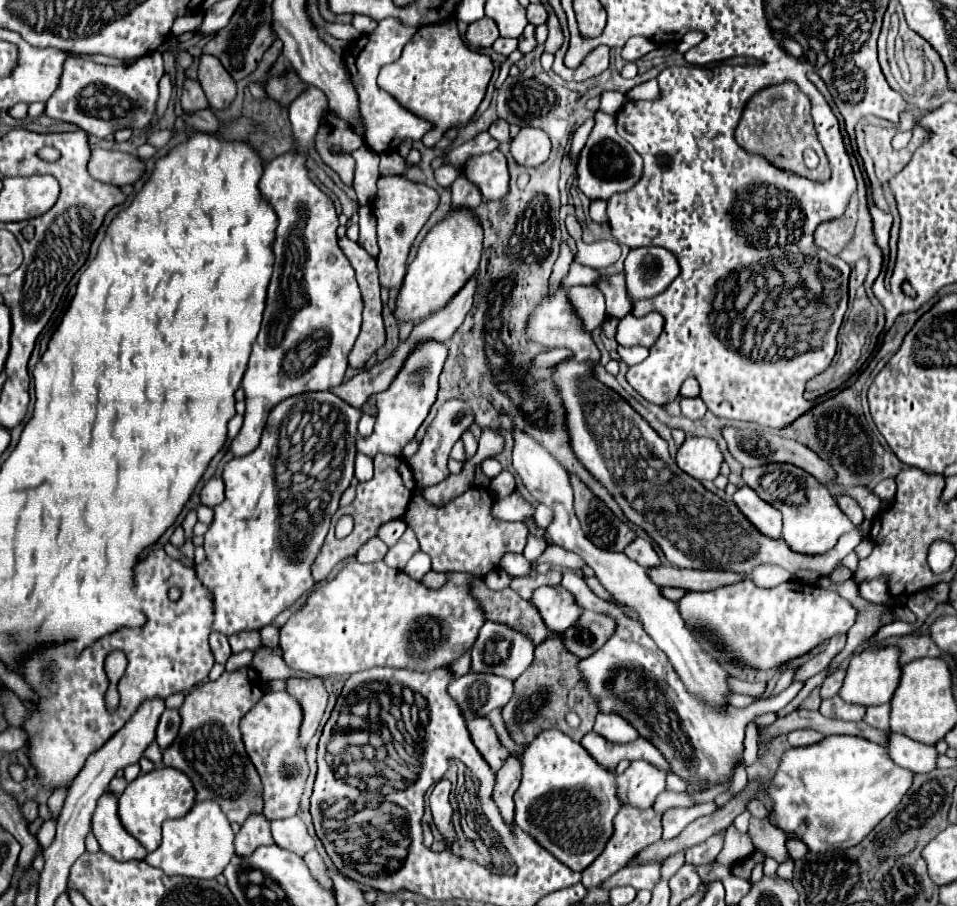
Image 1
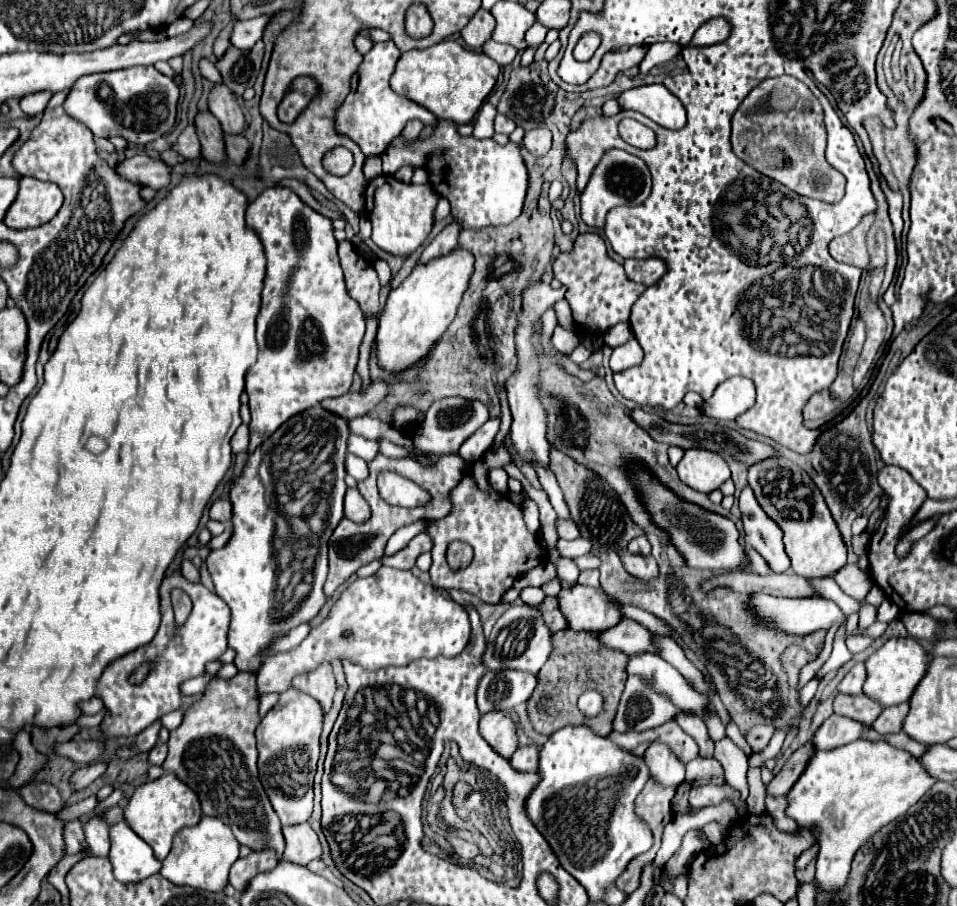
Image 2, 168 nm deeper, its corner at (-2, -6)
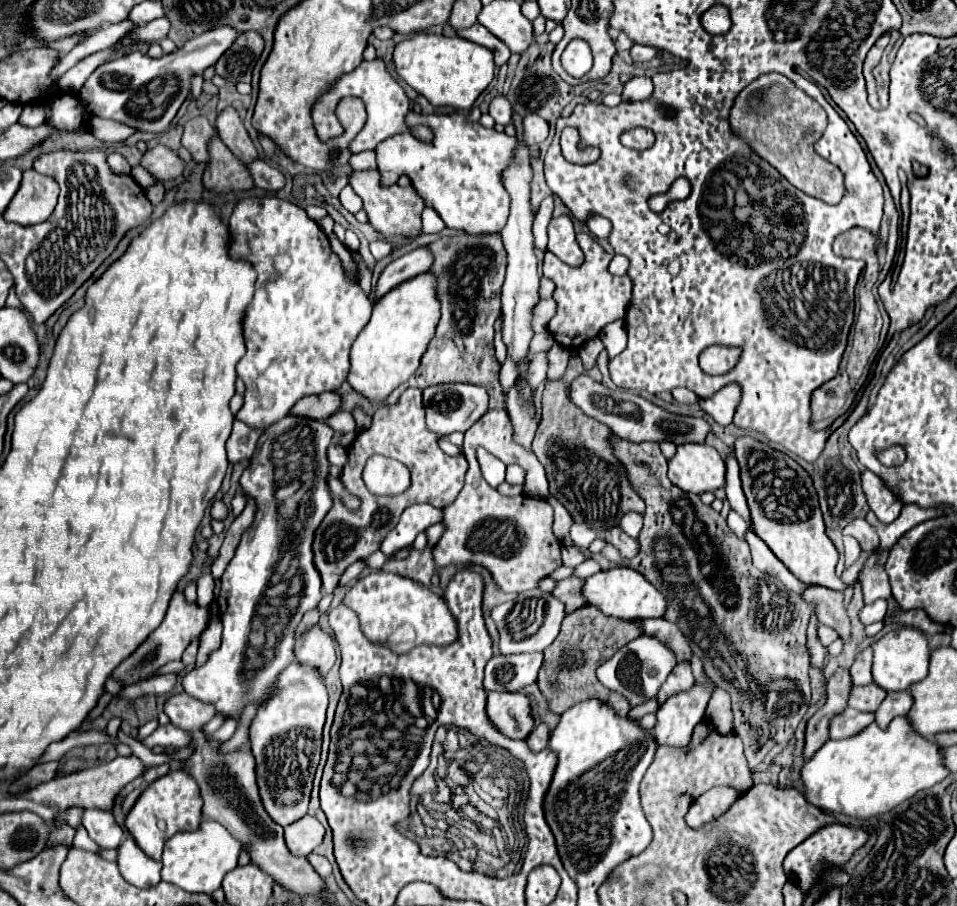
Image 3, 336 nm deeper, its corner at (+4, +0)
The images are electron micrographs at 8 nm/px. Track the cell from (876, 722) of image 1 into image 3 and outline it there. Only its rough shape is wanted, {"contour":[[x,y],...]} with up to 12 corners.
{"contour":[[888,692],[874,712],[876,724],[884,730],[896,716],[906,716],[912,696]]}

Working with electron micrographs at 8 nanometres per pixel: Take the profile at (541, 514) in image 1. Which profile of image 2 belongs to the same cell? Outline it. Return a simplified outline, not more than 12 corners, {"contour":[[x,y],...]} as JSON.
{"contour":[[558,520],[560,538],[574,540],[580,530],[572,520]]}

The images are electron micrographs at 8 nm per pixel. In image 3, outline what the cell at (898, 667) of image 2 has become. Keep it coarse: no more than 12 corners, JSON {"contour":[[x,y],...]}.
{"contour":[[914,628],[872,644],[872,682],[908,690],[928,674],[930,648]]}

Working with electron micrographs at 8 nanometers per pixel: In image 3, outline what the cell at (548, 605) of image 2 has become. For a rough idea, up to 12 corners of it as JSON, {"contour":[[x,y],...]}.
{"contour":[[584,580],[556,582],[554,594],[566,606],[566,614],[584,606]]}

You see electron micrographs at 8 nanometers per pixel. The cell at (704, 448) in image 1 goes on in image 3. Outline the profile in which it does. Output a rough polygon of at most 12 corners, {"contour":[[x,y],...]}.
{"contour":[[682,444],[668,462],[678,488],[724,486],[726,464],[708,444]]}

